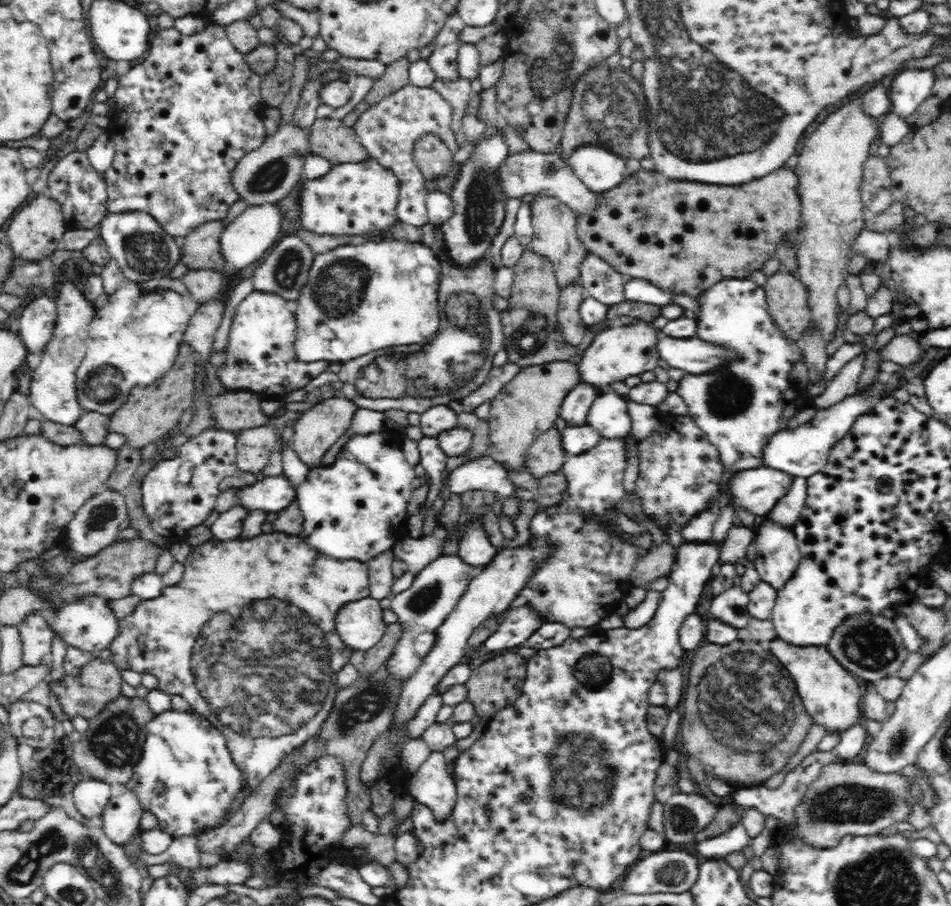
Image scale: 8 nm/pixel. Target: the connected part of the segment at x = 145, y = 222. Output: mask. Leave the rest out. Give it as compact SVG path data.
M107 212L98 224L98 238L104 241L109 255L116 259L126 281L142 283L162 278L179 263L180 240L170 236L153 216L145 212Z

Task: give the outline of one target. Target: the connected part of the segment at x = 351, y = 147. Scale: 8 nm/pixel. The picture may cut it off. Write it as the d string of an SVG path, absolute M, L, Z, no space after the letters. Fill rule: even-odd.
M317 118L310 128L309 152L322 155L332 165L348 161L361 161L369 156L351 127L344 126L340 119Z

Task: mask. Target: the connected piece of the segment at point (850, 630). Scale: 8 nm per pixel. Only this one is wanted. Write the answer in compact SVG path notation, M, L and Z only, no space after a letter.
M882 614L850 616L836 628L826 647L860 681L873 685L888 676L895 676L909 654L894 619L886 618Z

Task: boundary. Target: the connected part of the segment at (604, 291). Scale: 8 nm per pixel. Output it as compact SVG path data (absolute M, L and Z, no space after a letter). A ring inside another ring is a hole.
M586 251L579 264L578 281L582 284L584 296L596 298L607 305L625 300L623 282L629 277L619 273L594 251Z

